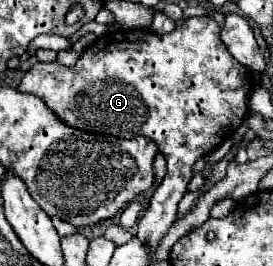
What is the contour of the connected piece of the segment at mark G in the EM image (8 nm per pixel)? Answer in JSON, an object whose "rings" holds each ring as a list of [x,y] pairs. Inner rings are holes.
{"rings":[[[200,16],[184,20],[184,24],[170,34],[156,34],[152,30],[108,32],[88,46],[70,68],[58,62],[36,62],[22,76],[18,90],[38,96],[66,126],[116,138],[148,136],[158,144],[160,152],[168,160],[168,174],[150,198],[136,234],[148,246],[158,246],[160,238],[166,234],[164,230],[168,230],[176,218],[178,202],[186,194],[194,162],[216,150],[224,140],[232,138],[234,128],[244,122],[248,114],[246,98],[252,90],[252,72],[240,66],[240,62],[224,50],[224,44],[220,44],[220,26],[212,18]]]}

